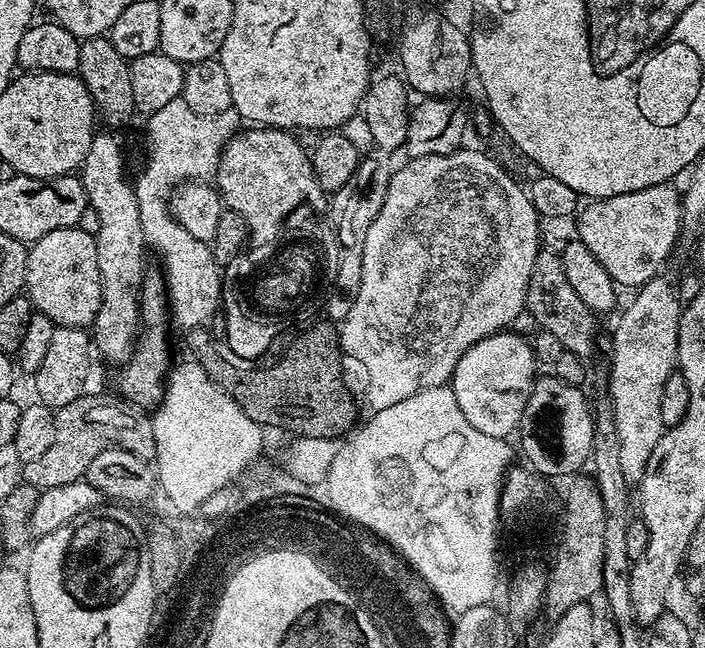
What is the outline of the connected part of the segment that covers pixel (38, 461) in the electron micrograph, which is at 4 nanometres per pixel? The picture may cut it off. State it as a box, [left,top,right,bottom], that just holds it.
[22,394,156,490]

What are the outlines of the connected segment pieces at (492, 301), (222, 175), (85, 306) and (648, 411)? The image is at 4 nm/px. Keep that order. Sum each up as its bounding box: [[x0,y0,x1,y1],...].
[[339,146,542,412],[214,126,322,250],[26,226,102,328],[608,271,684,486]]

